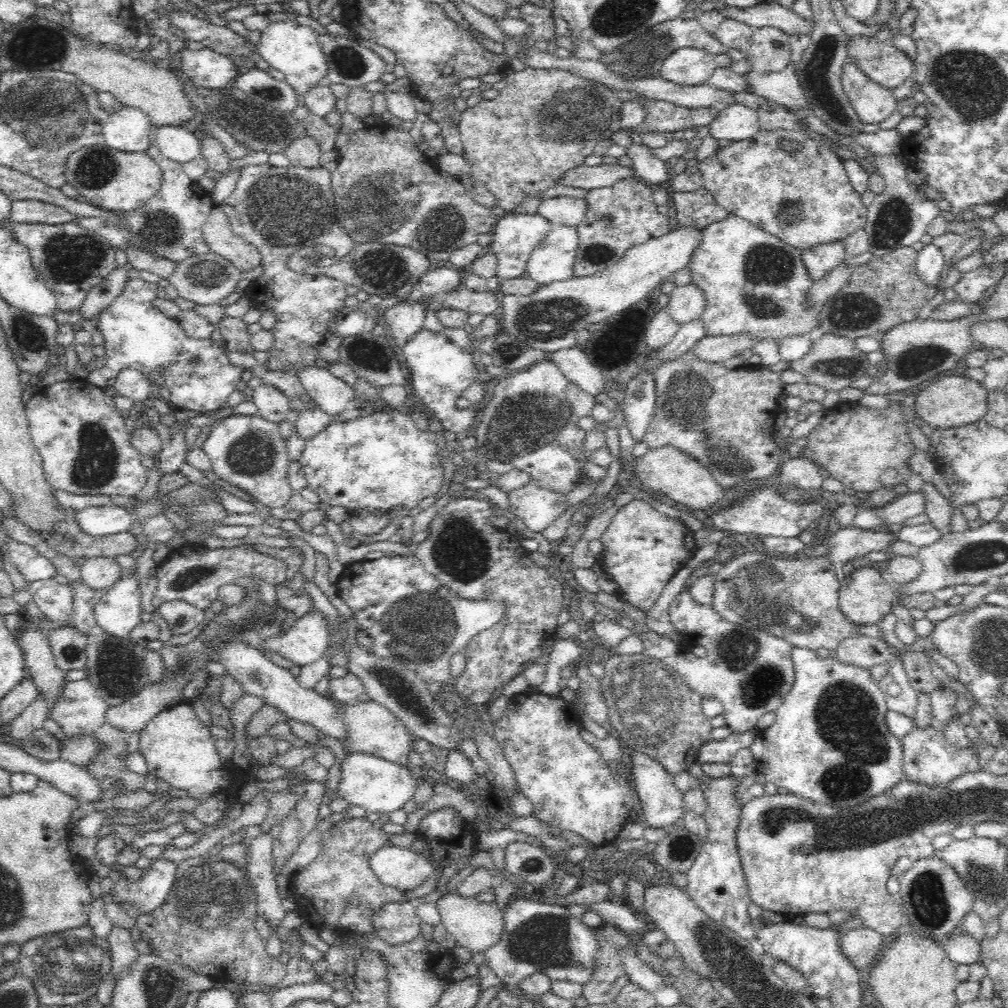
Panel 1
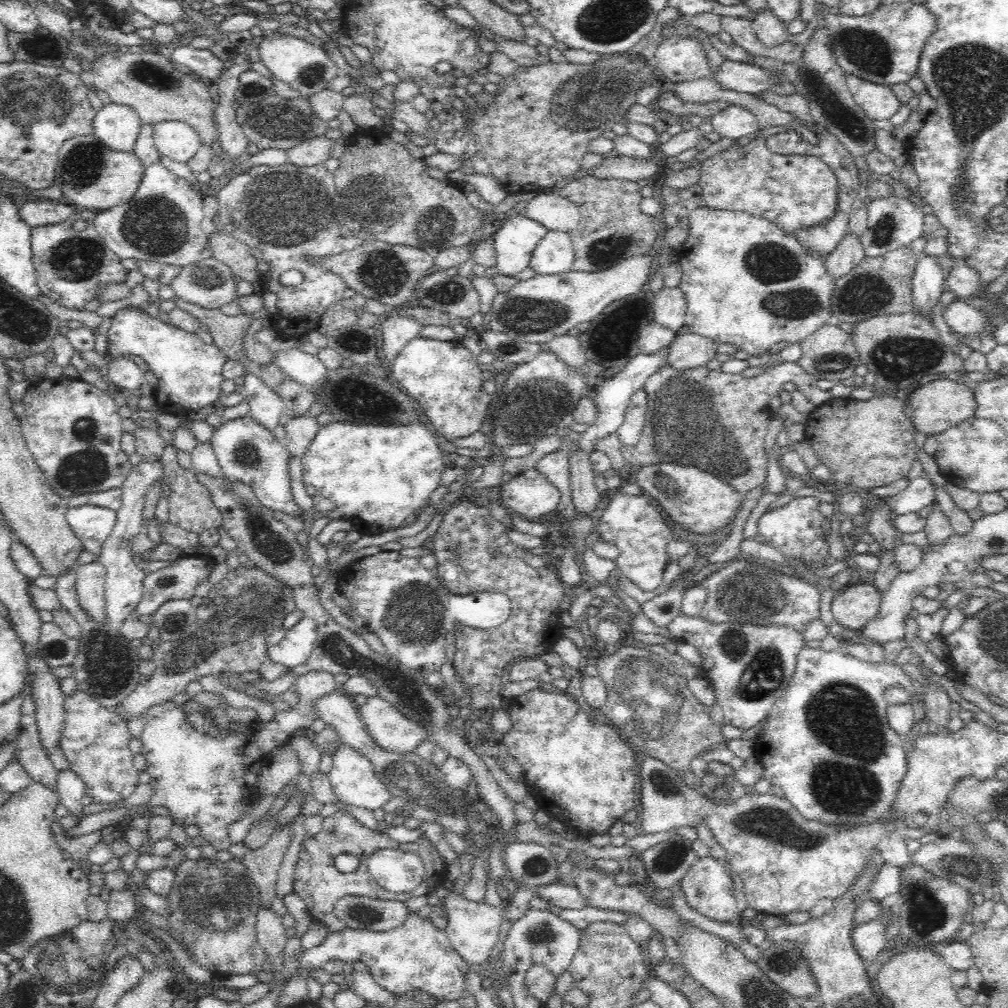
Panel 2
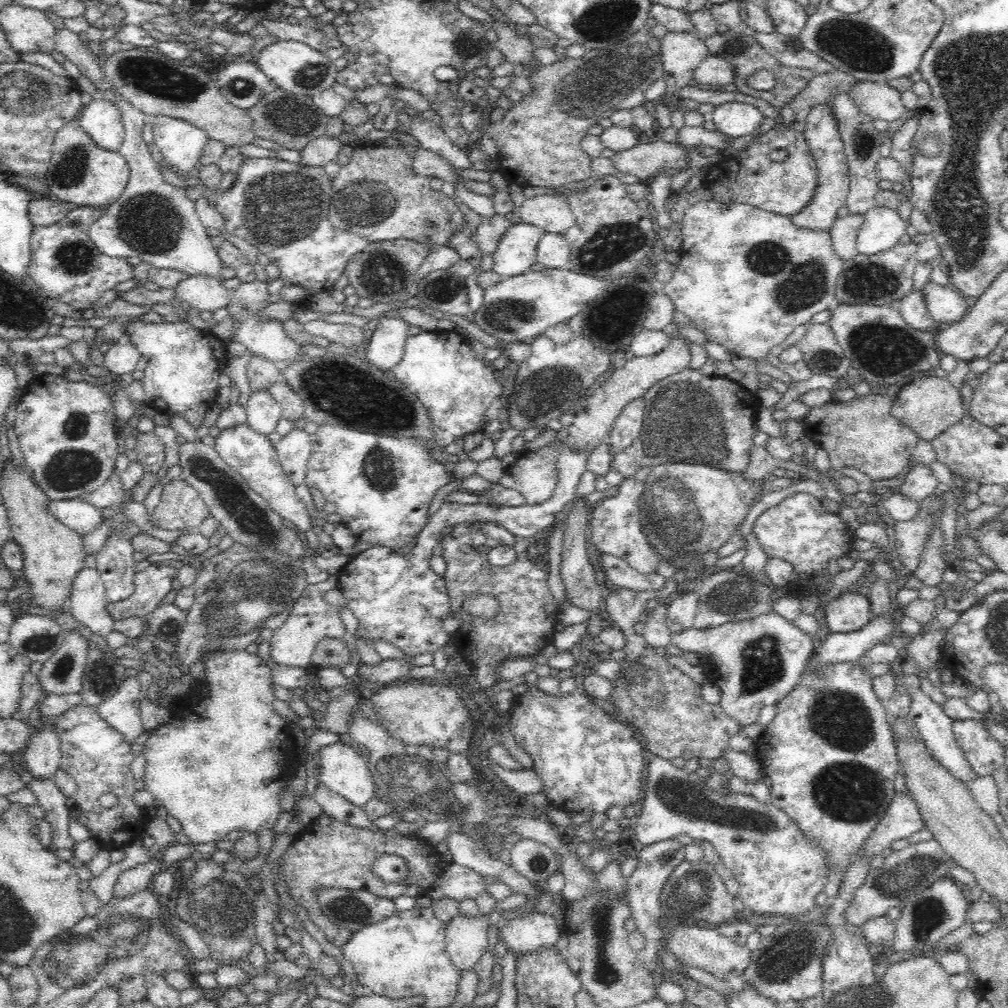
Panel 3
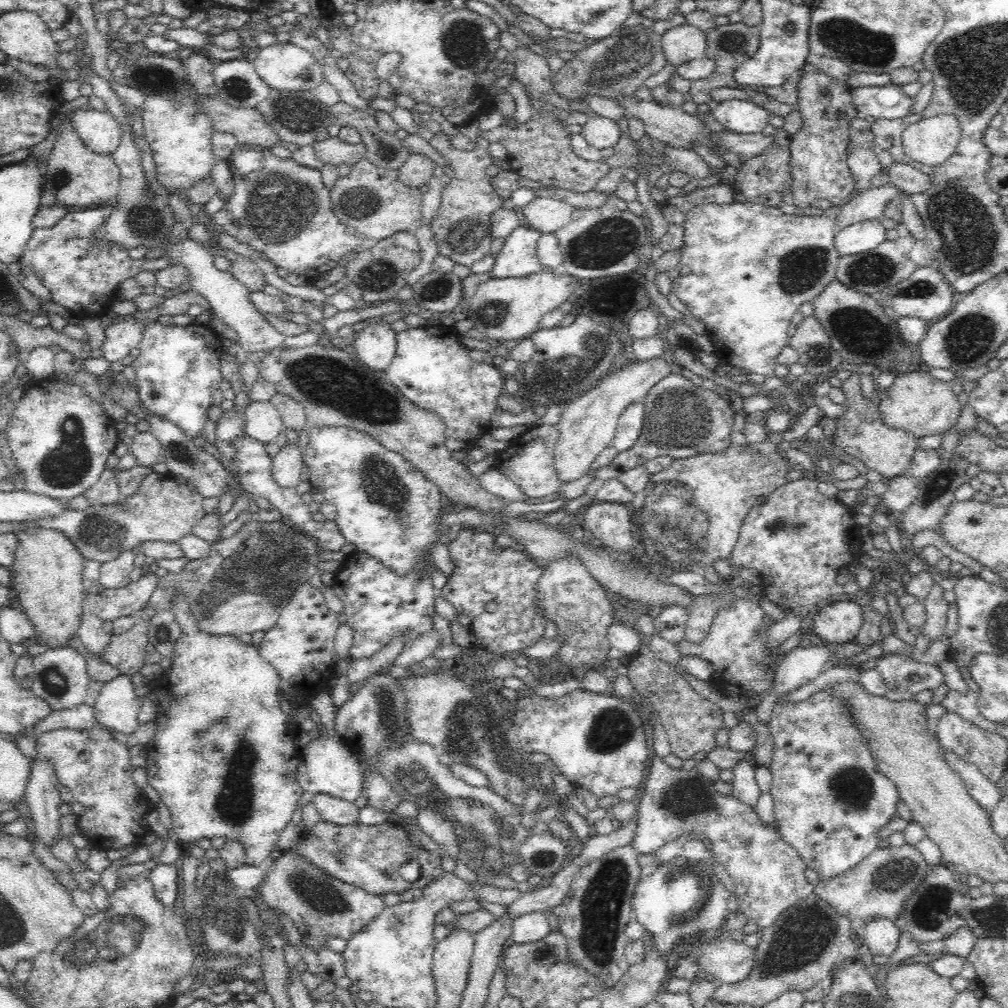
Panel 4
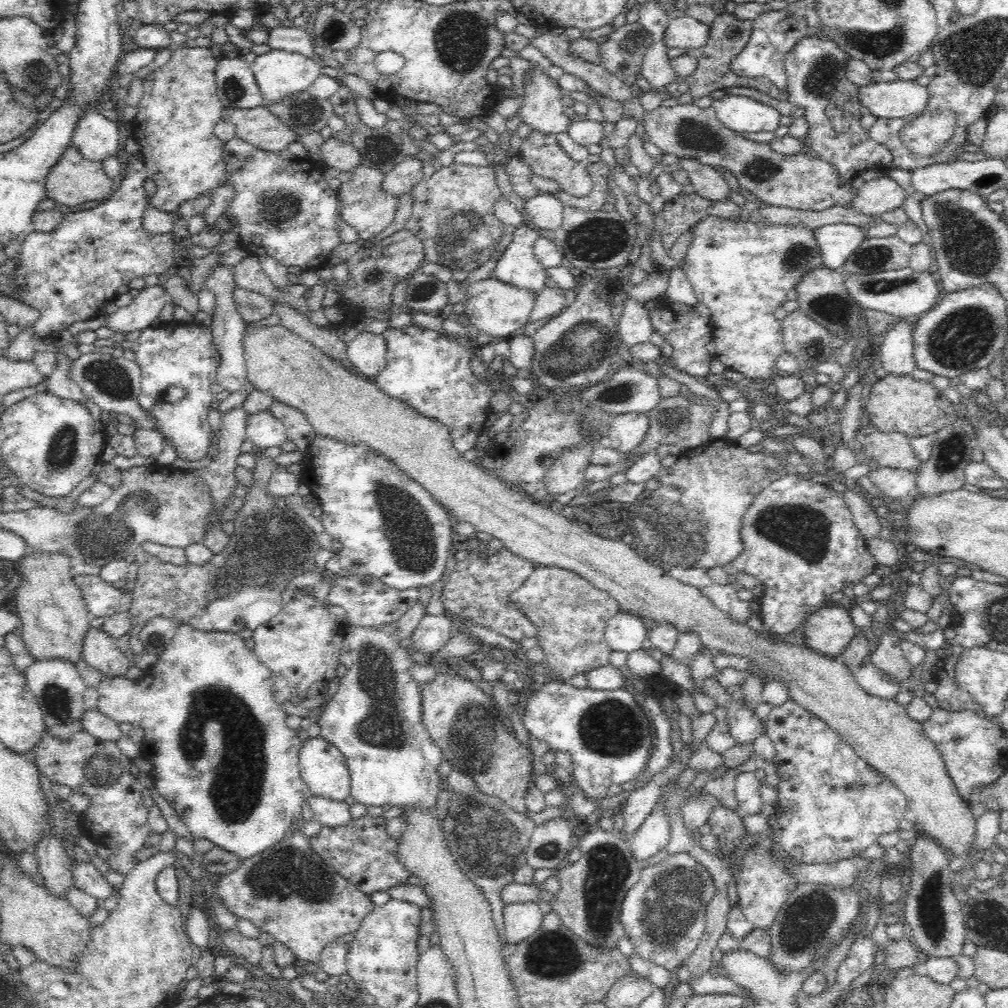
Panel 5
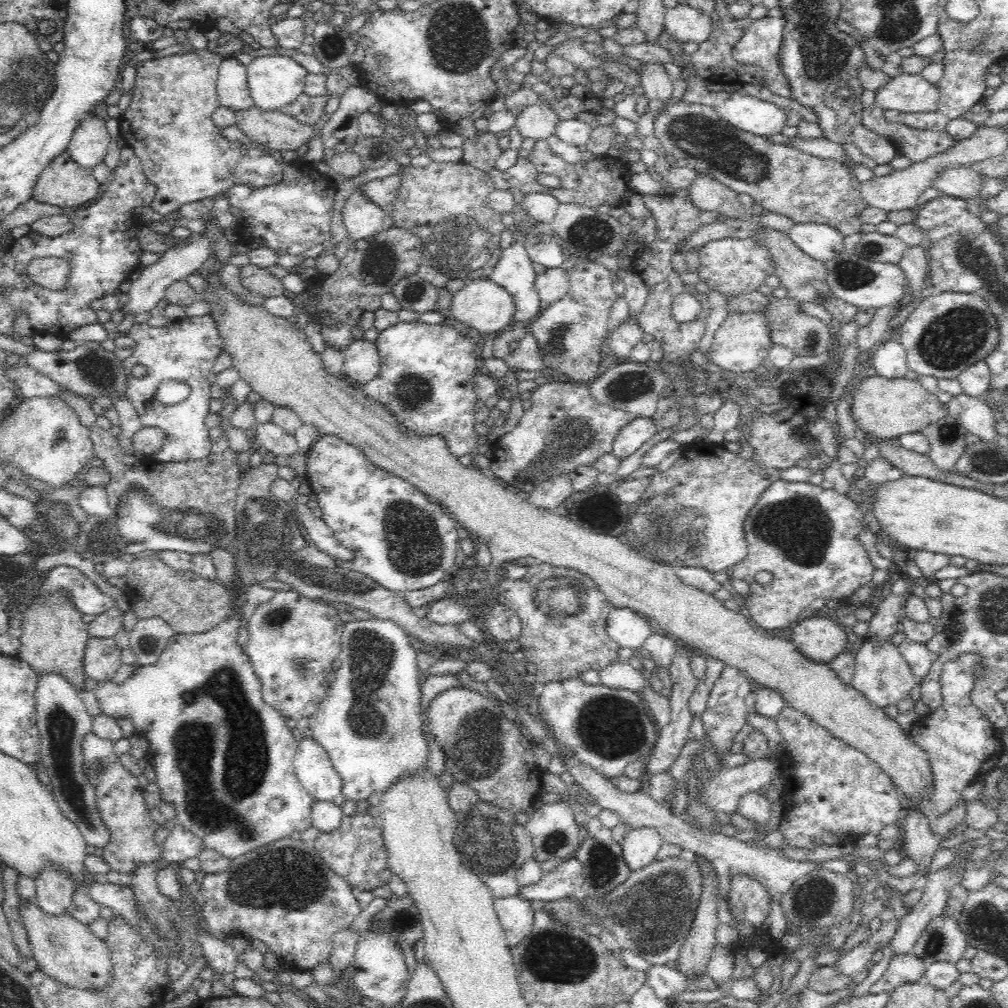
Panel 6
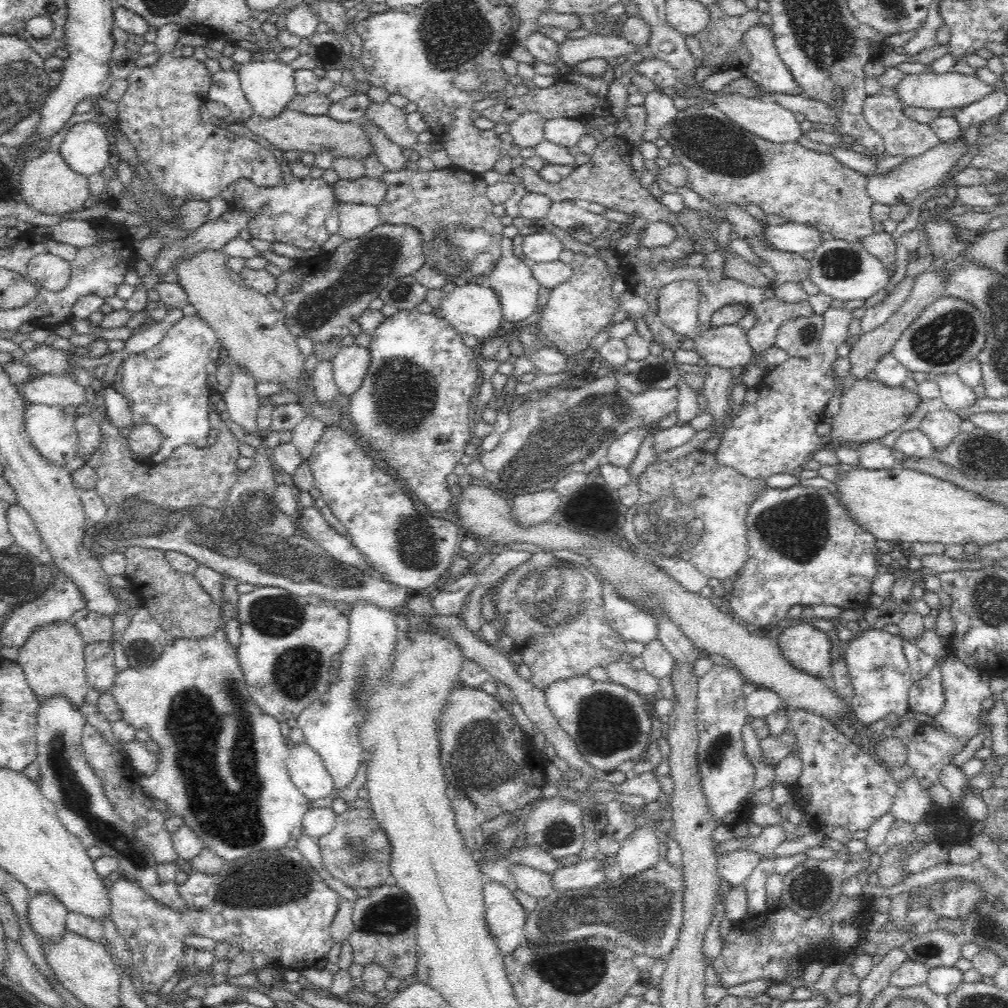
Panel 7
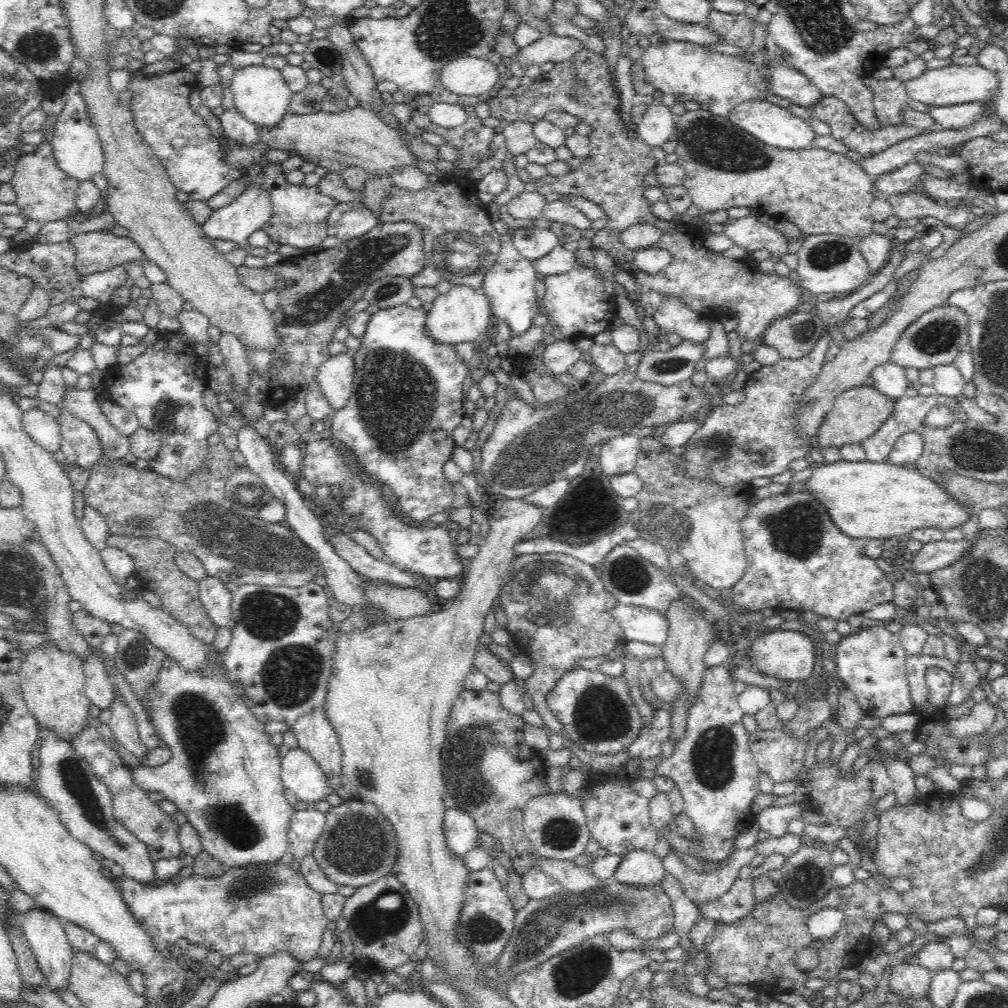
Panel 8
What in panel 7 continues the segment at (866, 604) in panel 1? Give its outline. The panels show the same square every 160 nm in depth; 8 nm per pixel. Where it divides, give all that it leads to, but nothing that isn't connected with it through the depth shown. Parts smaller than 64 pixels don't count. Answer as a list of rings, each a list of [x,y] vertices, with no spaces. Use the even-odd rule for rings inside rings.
[[[805,621],[789,622],[789,627],[778,636],[778,645],[796,668],[829,679],[833,646],[827,632]]]

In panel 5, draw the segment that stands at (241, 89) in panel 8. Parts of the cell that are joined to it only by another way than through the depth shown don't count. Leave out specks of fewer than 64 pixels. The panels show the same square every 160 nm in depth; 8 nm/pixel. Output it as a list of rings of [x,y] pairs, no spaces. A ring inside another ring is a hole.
[[[270,50],[261,56],[251,57],[250,69],[266,103],[283,100],[286,96],[293,96],[298,92],[305,92],[322,75],[321,66],[315,60],[296,52],[282,50]]]

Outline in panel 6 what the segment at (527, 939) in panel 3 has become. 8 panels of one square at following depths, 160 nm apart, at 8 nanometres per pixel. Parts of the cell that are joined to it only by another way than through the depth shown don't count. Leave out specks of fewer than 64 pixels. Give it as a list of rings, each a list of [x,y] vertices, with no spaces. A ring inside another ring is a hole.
[[[518,895],[495,899],[495,911],[509,947],[516,946],[531,932],[536,910]]]

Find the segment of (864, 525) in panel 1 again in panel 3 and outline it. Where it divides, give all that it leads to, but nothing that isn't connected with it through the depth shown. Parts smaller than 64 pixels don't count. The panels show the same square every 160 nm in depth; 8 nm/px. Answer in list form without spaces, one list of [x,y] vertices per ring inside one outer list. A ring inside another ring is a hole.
[[[923,464],[907,473],[904,483],[898,488],[898,494],[920,504],[926,497],[934,494],[936,484],[938,481],[934,472],[928,465]]]

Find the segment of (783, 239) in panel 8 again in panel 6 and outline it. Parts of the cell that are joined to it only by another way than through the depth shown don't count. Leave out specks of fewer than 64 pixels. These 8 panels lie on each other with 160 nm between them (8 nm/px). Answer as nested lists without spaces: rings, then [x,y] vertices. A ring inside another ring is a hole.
[[[798,223],[787,235],[802,252],[824,264],[846,252],[845,236],[837,228],[827,224]]]

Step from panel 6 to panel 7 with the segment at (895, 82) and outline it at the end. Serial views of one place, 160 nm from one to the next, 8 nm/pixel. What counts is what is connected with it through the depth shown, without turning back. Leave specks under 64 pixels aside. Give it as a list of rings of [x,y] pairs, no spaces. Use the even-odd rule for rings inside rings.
[[[948,72],[948,74],[942,74],[942,76],[926,73],[904,75],[902,81],[892,90],[904,108],[943,111],[954,107],[970,106],[970,104],[982,100],[984,96],[993,92],[994,88],[986,86],[977,77],[970,78],[966,74]]]

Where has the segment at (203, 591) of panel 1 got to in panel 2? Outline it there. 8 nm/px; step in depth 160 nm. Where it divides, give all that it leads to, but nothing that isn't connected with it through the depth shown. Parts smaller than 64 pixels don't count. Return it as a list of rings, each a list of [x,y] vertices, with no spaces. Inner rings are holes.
[[[199,555],[180,556],[177,560],[169,562],[170,565],[162,568],[149,576],[145,576],[143,584],[143,595],[137,604],[134,619],[139,616],[153,615],[165,602],[169,600],[192,601],[196,596],[196,588],[201,583],[209,581],[213,569],[217,566],[216,562],[208,558],[200,558]]]

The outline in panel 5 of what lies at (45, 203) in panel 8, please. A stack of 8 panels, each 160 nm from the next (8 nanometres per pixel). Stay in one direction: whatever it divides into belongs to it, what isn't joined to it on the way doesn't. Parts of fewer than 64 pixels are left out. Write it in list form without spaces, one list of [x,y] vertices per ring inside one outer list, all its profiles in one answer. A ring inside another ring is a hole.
[[[71,142],[45,180],[46,196],[57,204],[64,204],[64,206],[78,206],[78,204],[92,202],[92,200],[104,202],[113,195],[110,192],[114,192],[112,179],[104,173],[103,162],[84,159],[82,153]]]

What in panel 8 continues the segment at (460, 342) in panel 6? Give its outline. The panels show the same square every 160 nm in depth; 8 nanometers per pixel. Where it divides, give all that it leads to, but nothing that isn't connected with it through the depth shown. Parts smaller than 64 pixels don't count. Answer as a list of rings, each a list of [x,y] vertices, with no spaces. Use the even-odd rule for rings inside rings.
[[[402,305],[396,306],[396,308],[382,309],[377,314],[374,314],[368,328],[361,338],[361,347],[356,350],[355,354],[355,379],[353,382],[354,388],[346,406],[337,410],[332,416],[332,419],[328,420],[330,430],[332,430],[332,440],[341,444],[345,444],[357,456],[357,462],[359,462],[359,468],[365,476],[373,478],[375,482],[384,487],[387,490],[387,494],[391,496],[395,502],[396,511],[402,512],[406,518],[414,520],[414,522],[425,522],[431,516],[435,514],[448,511],[453,504],[454,490],[452,489],[452,483],[446,479],[444,475],[444,464],[452,458],[452,452],[456,447],[452,432],[456,430],[457,426],[460,426],[460,422],[469,412],[469,405],[464,399],[464,382],[468,378],[468,364],[462,358],[458,357],[456,353],[455,345],[449,342],[438,342],[434,340],[427,329],[428,308],[424,307],[418,310],[410,308],[410,306]],[[434,430],[446,430],[449,436],[445,441],[436,443],[432,439],[432,432]]]

